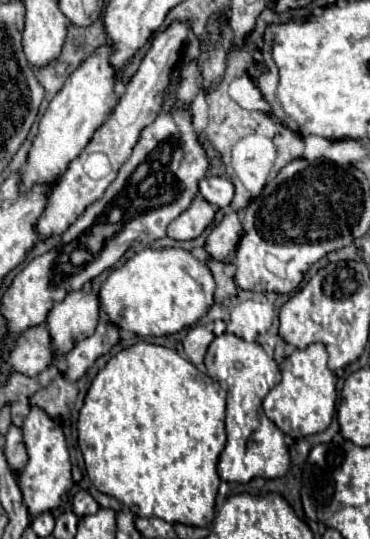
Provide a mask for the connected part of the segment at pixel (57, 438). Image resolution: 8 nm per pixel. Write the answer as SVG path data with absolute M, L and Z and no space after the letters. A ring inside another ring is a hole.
M33 406L29 416L23 422L23 440L29 452L29 462L19 474L21 482L21 492L25 498L25 506L29 508L31 516L37 516L45 510L53 510L59 506L65 494L69 494L73 486L71 478L71 460L69 460L69 450L65 442L65 434L61 430L61 424L53 420L45 410Z

